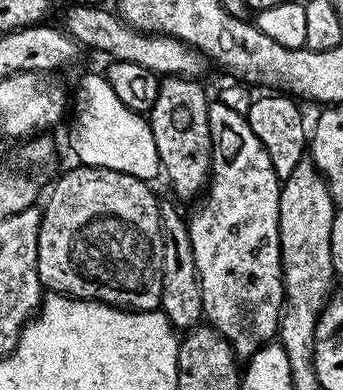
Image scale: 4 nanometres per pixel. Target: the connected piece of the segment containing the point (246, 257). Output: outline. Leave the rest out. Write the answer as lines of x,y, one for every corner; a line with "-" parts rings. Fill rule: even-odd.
214,100
209,107
209,126
211,127
211,143
213,144
213,162
209,168
209,179
203,196
196,202
193,214
188,214
187,224
189,238
195,255
195,267
199,275
199,287
203,291
203,317
225,336
227,343
233,348
238,358
248,359
260,348
272,342
281,328
281,309
285,305
285,288
283,287
283,267
281,266
281,244
279,243
279,195
282,178
275,175
275,167
271,167
271,159
259,139
255,139
255,131
251,131
246,114
231,111
231,107
223,107
223,103

